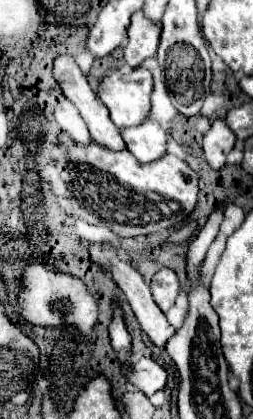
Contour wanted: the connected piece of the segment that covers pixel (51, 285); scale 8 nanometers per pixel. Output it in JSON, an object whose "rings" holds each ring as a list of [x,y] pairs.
{"rings":[[[45,263],[27,265],[25,281],[19,291],[19,307],[23,319],[33,325],[73,325],[83,333],[83,337],[91,335],[91,329],[97,323],[97,303],[85,285],[71,275],[49,269]]]}

